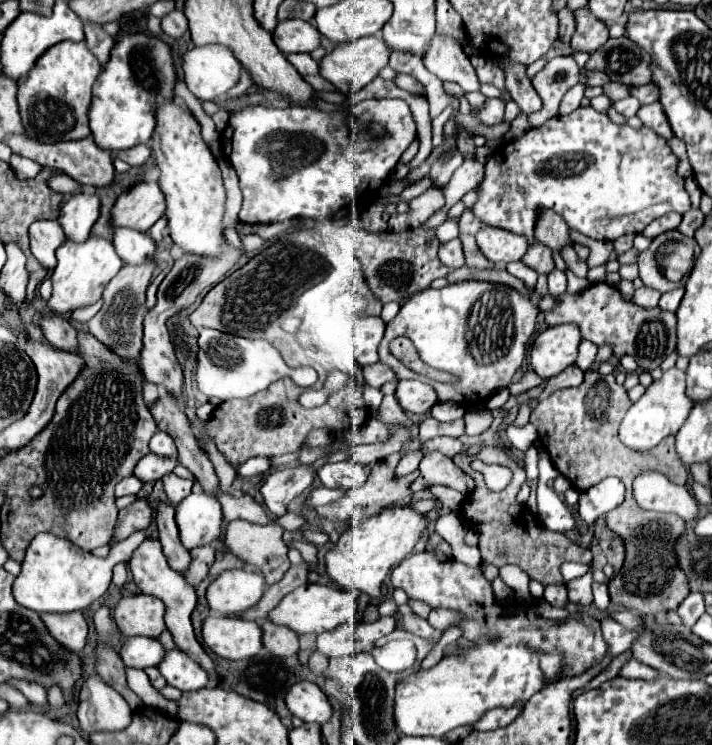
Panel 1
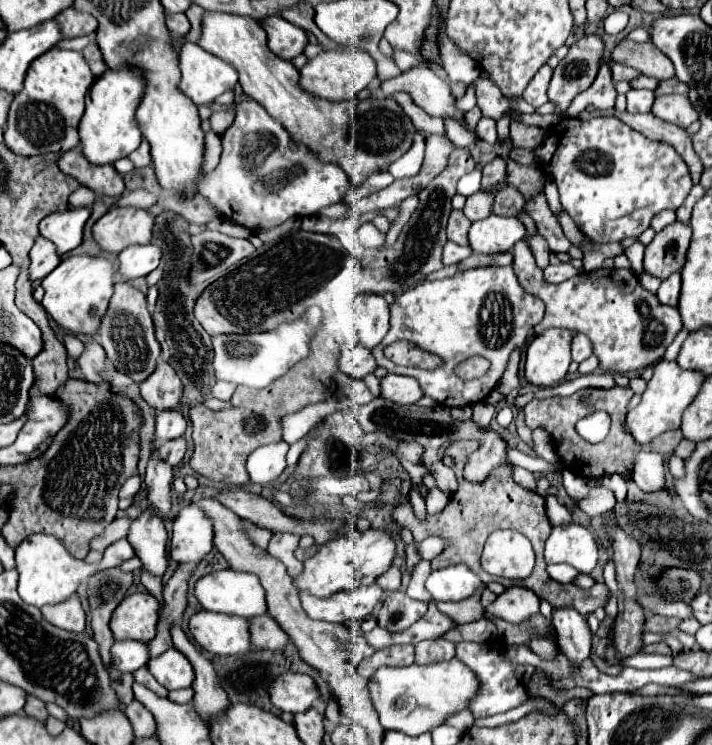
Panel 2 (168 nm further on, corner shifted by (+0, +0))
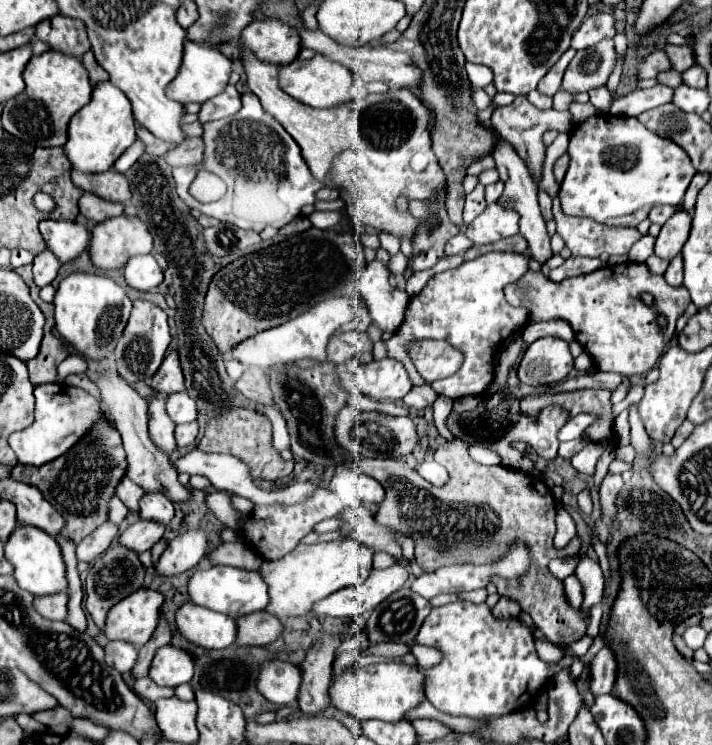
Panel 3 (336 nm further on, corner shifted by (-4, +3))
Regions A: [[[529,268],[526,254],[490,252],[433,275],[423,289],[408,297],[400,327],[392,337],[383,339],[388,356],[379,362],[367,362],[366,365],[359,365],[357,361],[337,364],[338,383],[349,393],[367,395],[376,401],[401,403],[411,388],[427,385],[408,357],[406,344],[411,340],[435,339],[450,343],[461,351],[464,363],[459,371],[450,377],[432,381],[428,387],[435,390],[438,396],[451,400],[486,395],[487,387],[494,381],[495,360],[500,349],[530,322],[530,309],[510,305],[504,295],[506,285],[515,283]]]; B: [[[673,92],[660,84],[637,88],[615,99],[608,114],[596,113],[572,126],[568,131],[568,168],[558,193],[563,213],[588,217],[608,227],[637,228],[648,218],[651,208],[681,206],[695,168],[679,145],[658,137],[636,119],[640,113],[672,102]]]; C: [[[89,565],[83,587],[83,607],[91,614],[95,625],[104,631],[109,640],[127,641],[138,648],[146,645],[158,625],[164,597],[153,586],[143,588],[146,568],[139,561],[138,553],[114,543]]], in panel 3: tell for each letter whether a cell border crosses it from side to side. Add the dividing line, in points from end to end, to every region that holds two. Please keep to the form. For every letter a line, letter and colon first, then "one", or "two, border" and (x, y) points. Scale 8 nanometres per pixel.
A: two, border (388, 355), (390, 358), (395, 358), (402, 365), (408, 378), (415, 386)
B: two, border (608, 114), (622, 115), (635, 117)
C: two, border (142, 588), (131, 592), (109, 610), (106, 614), (103, 630)

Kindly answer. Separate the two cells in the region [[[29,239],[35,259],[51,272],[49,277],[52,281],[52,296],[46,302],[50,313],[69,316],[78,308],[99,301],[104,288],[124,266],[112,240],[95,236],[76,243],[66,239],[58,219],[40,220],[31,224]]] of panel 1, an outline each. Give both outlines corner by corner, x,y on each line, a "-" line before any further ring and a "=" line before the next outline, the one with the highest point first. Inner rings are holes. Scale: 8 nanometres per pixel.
58,219
40,220
29,228
30,249
44,268
50,272
57,264
56,250
66,240
=
100,236
90,237
78,243
70,239
64,240
56,250
56,260
57,264
49,275
52,281
52,296
46,306
49,306
48,312
66,316
78,308
102,299
104,288
124,266
123,260
120,260
115,251
113,241

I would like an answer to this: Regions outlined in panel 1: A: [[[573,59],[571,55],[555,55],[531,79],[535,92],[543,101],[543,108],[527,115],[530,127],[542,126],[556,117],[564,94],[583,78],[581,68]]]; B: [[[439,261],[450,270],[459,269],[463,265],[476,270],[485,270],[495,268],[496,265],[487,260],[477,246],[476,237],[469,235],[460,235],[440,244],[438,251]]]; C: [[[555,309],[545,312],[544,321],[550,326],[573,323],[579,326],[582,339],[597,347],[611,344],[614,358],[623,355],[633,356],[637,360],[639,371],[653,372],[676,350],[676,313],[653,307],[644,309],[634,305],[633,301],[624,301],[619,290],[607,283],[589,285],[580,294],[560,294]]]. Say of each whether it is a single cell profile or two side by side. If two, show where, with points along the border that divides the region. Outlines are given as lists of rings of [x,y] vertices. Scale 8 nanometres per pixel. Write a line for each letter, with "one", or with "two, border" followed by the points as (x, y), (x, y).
A: one
B: two, border (460, 237), (463, 251), (465, 264)
C: one

